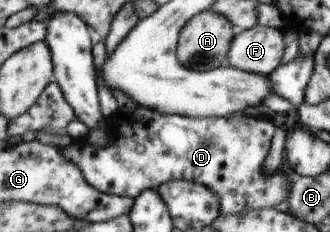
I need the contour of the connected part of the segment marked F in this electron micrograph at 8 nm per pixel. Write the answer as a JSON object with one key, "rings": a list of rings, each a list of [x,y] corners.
{"rings":[[[254,25],[232,37],[226,67],[268,76],[280,66],[282,53],[283,31],[264,25]]]}

